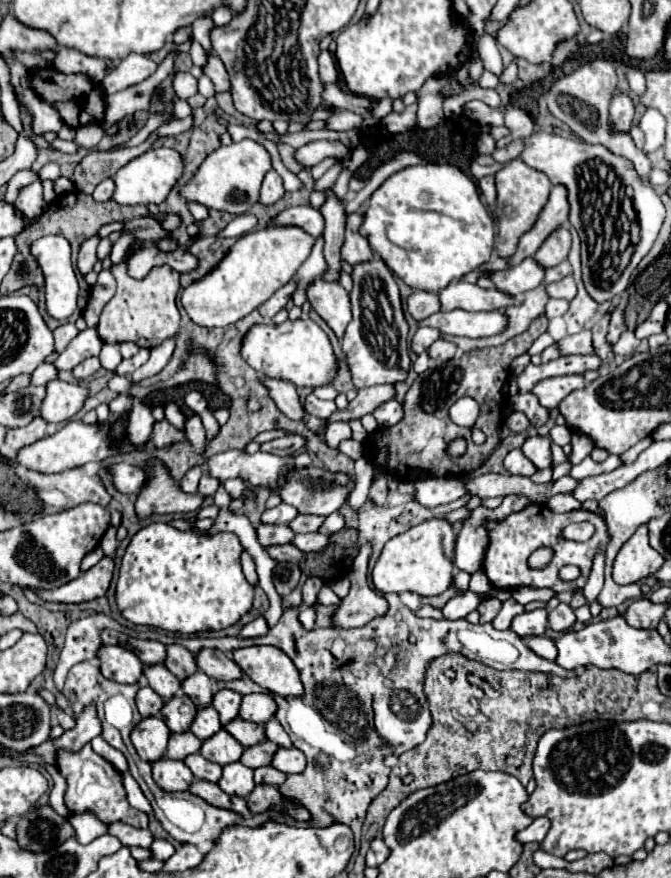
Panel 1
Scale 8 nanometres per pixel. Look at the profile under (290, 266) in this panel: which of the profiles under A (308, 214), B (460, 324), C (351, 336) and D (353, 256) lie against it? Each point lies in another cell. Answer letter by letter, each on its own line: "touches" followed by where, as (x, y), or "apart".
A: touches (292, 225)
B: apart
C: apart
D: apart

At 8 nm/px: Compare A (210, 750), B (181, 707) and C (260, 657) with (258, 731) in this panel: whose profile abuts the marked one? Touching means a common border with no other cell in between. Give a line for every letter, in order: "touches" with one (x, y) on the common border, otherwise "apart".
A: touches (233, 737)
B: apart
C: apart

